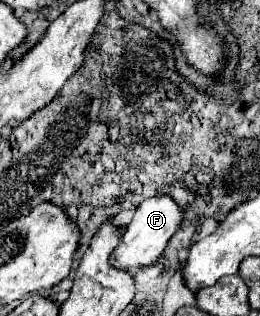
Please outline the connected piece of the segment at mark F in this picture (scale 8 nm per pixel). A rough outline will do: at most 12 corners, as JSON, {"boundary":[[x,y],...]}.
{"boundary":[[170,195],[146,199],[126,225],[114,267],[156,263],[184,221]]}

